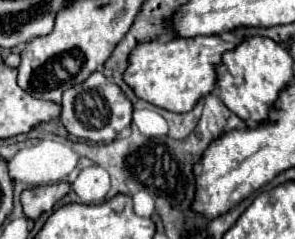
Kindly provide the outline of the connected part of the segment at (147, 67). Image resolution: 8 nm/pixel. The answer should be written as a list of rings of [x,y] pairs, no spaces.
[[[219,36],[141,42],[129,54],[129,66],[123,72],[123,80],[141,100],[155,104],[157,108],[165,108],[169,112],[189,112],[199,98],[213,92],[217,80],[215,66],[221,62],[221,54],[231,48],[233,44],[223,42]]]

